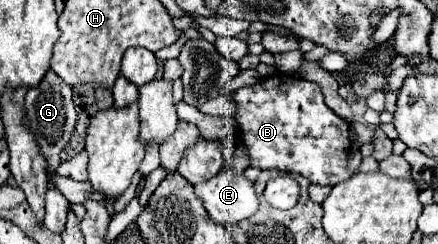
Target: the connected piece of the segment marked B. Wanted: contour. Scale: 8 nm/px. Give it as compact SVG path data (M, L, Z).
M277 75L253 87L239 89L235 101L237 123L251 165L303 175L311 183L331 187L351 177L347 171L347 153L351 145L349 123L325 105L317 83L301 77Z

